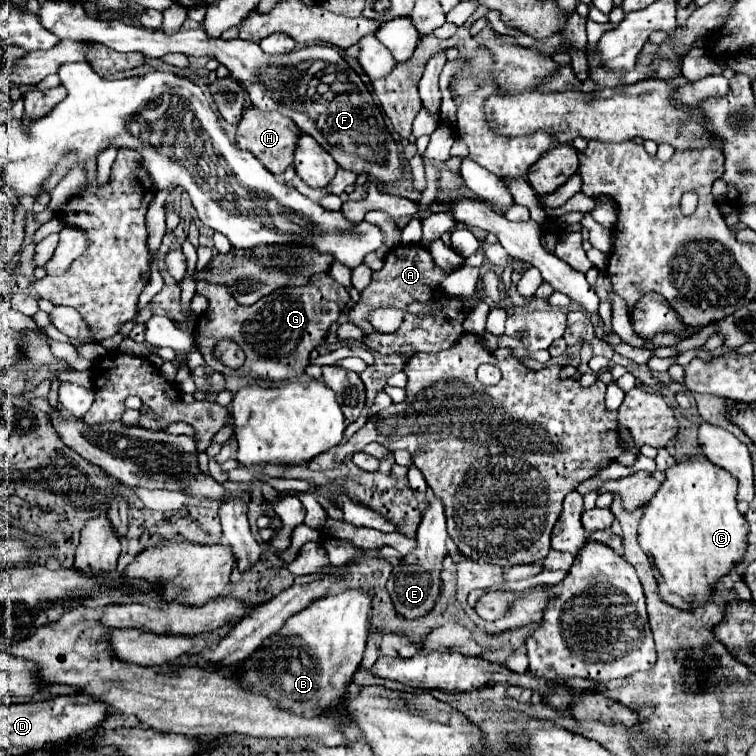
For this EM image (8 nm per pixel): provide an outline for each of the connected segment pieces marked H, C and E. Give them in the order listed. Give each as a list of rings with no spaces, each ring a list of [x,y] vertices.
[[[249,105],[243,111],[243,119],[237,127],[237,147],[253,153],[261,161],[261,165],[267,167],[267,171],[271,171],[273,175],[281,175],[293,163],[297,133],[299,129],[295,127],[295,123],[283,117],[281,113],[263,113],[253,105]]]
[[[703,455],[665,471],[667,479],[645,507],[639,525],[639,545],[655,567],[657,593],[677,609],[705,605],[715,585],[747,551],[747,521],[737,511],[737,479],[717,469]]]
[[[433,499],[429,503],[427,511],[423,513],[415,541],[417,541],[417,549],[411,551],[409,555],[405,555],[403,565],[397,565],[391,573],[391,579],[397,579],[397,581],[387,581],[387,591],[391,595],[395,611],[397,611],[397,615],[401,615],[405,619],[415,619],[415,617],[427,615],[435,607],[435,601],[441,591],[439,575],[441,575],[443,559],[447,557],[447,547],[445,547],[447,529],[445,529],[443,503],[439,499]]]

